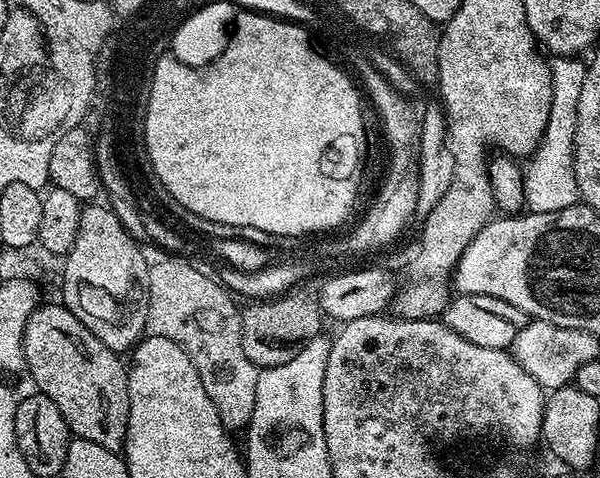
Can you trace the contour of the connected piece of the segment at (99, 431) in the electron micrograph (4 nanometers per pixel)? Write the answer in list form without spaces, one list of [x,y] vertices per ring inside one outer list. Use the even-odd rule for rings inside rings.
[[[55,302],[55,304],[39,303],[34,312],[24,326],[23,352],[26,359],[25,371],[30,372],[34,379],[34,388],[43,392],[52,402],[56,402],[56,407],[60,409],[60,414],[64,414],[64,422],[70,427],[71,433],[79,440],[96,442],[96,446],[104,446],[104,450],[112,450],[121,453],[126,442],[126,431],[128,430],[128,378],[126,377],[127,365],[123,357],[112,351],[108,346],[96,338],[66,308],[65,304]]]

